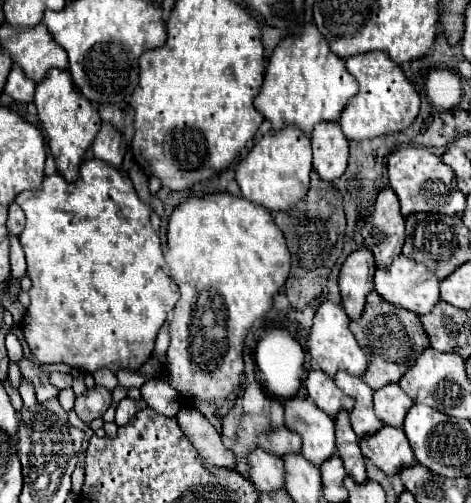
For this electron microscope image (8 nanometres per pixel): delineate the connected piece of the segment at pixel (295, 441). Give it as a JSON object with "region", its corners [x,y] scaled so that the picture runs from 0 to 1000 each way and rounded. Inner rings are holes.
{"region":[[[605,847],[592,855],[575,855],[571,863],[550,867],[550,891],[584,903],[584,907],[605,907],[605,903],[635,903],[639,899],[639,867],[622,863]]]}

